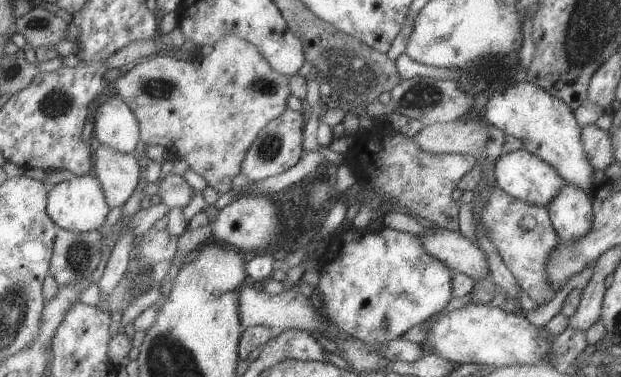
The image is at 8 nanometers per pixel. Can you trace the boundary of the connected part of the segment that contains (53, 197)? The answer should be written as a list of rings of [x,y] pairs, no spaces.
[[[88,173],[72,176],[72,179],[50,186],[47,190],[45,210],[58,228],[86,233],[97,230],[103,225],[110,208],[106,203],[99,181],[92,173]]]

